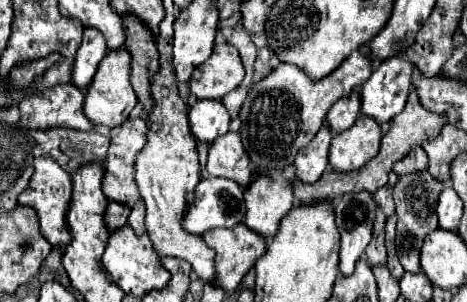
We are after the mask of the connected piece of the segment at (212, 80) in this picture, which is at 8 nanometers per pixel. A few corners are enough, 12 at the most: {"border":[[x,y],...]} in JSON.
{"border":[[229,43],[195,69],[197,99],[221,99],[245,77]]}

